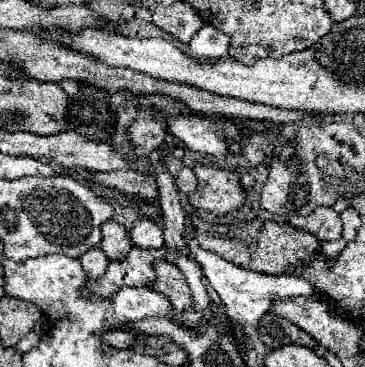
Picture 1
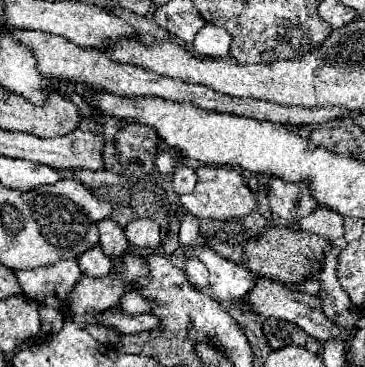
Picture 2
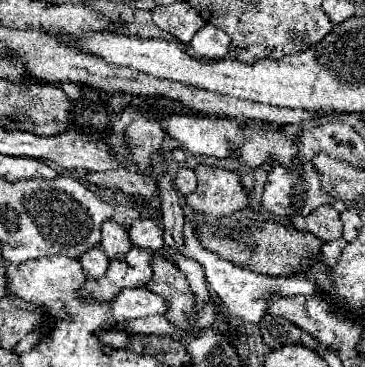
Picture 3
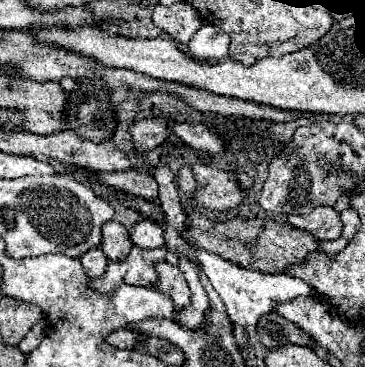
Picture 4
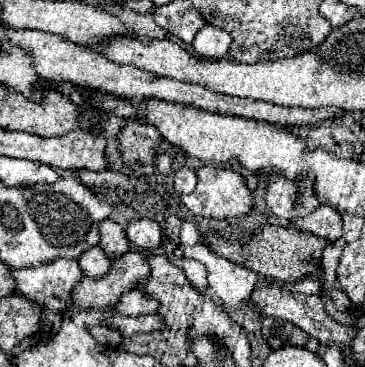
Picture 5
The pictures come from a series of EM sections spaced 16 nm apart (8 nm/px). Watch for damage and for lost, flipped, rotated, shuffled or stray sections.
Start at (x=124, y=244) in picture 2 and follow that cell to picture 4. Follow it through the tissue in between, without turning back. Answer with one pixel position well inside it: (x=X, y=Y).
(x=117, y=243)

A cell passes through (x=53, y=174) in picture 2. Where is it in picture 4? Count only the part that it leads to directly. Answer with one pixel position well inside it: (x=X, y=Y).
(x=6, y=166)

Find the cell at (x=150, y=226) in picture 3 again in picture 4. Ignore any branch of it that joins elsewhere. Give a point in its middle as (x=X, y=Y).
(x=145, y=235)

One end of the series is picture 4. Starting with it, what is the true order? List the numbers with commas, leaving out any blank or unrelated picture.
4, 1, 3, 5, 2

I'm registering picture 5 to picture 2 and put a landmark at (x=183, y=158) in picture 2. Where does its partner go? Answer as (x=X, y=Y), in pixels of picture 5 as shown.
(x=183, y=158)

